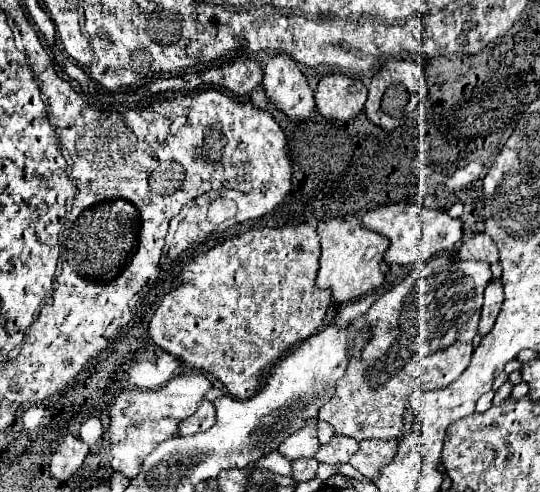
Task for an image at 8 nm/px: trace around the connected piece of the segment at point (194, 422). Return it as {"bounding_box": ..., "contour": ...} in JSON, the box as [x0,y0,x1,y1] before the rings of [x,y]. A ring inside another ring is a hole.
{"bounding_box":[177,400,215,436],"contour":[[[203,400],[203,404],[197,406],[197,412],[193,416],[179,422],[177,436],[191,436],[191,434],[205,432],[213,426],[213,422],[215,422],[215,408],[211,402]]]}

